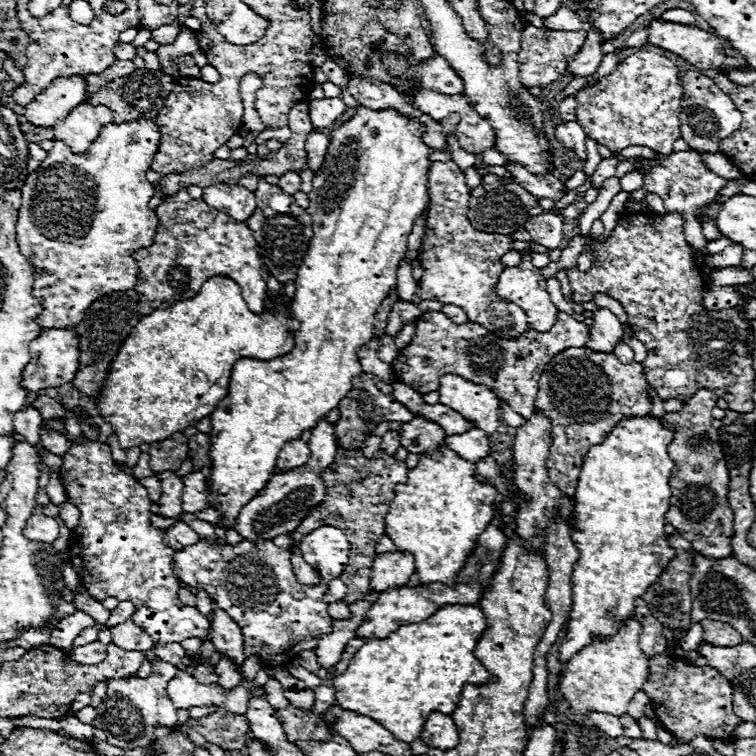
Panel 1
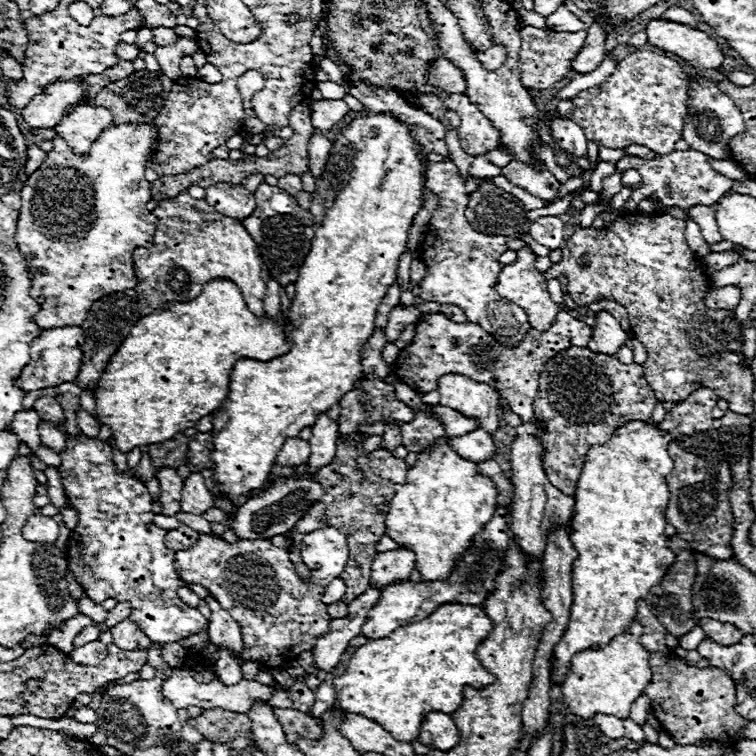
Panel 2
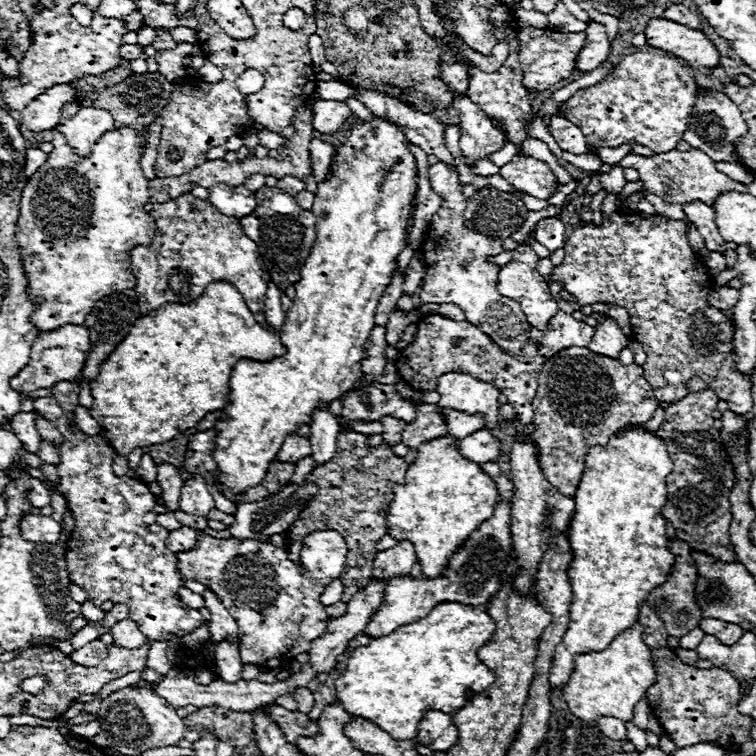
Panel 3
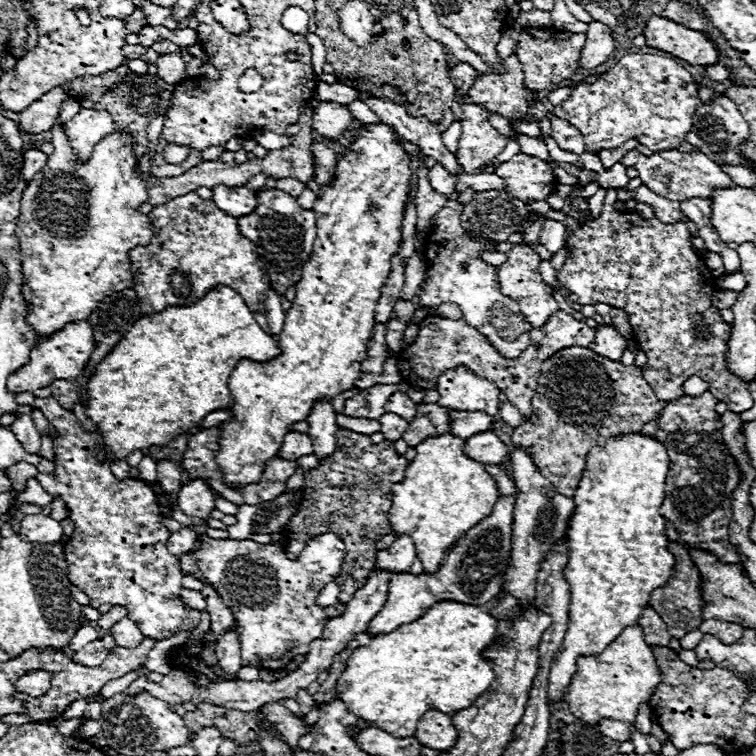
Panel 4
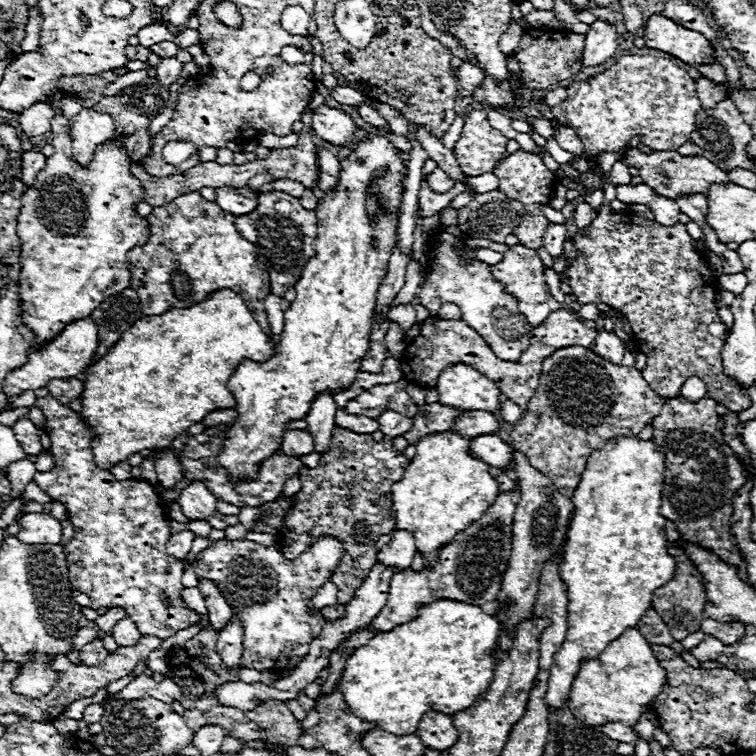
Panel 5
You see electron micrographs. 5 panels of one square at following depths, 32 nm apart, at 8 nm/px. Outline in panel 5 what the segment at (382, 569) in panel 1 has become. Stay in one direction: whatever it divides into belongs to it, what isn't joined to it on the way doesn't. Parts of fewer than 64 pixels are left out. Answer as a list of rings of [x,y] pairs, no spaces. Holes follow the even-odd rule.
[[[394,530],[390,532],[390,536],[392,536],[392,542],[378,552],[378,560],[402,570],[412,564],[412,558],[416,554],[414,536],[408,530]]]

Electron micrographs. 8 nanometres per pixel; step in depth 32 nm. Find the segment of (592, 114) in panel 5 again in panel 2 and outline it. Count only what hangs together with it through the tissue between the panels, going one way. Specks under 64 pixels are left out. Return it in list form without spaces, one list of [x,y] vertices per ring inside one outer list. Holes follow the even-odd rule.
[[[636,52],[636,54],[626,56],[622,62],[618,62],[616,70],[602,84],[582,90],[572,98],[574,110],[572,110],[570,120],[576,122],[584,130],[586,140],[594,142],[596,146],[622,148],[622,146],[630,146],[630,144],[642,144],[642,146],[652,148],[654,138],[666,136],[668,150],[664,148],[660,152],[670,152],[670,150],[674,150],[674,144],[682,138],[684,116],[688,112],[688,100],[690,100],[688,90],[690,90],[690,78],[676,60],[654,54],[654,52]]]

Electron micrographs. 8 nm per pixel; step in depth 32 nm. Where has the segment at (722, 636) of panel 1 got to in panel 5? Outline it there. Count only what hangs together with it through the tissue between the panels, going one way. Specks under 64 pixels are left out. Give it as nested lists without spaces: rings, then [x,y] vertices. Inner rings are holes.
[[[702,620],[700,630],[704,634],[716,636],[722,644],[734,644],[736,640],[740,640],[744,636],[744,624],[742,622],[718,622],[718,620]]]

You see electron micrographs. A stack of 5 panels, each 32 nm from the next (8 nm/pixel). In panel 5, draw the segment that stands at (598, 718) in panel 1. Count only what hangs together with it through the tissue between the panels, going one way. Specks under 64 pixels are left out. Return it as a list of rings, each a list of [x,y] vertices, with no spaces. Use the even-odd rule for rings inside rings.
[[[610,722],[610,724],[604,724],[600,730],[602,730],[608,738],[618,740],[618,742],[636,744],[636,740],[638,740],[636,732],[634,732],[630,726],[624,726],[624,724],[620,724],[620,722]]]

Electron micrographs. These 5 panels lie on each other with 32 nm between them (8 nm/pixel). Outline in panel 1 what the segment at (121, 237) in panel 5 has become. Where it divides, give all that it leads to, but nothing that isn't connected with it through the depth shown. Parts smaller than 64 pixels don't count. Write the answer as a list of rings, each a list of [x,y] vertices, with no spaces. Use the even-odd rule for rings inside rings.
[[[134,120],[134,122],[122,122],[122,124],[106,124],[100,129],[100,134],[96,138],[96,142],[92,142],[88,152],[84,154],[74,154],[70,152],[70,148],[62,142],[62,140],[54,140],[54,148],[48,152],[46,160],[40,164],[40,168],[32,174],[26,176],[24,188],[22,188],[22,208],[18,212],[18,224],[16,224],[16,240],[20,244],[20,252],[24,256],[28,256],[28,260],[32,260],[34,266],[34,290],[32,296],[36,296],[36,300],[40,300],[44,304],[44,312],[40,314],[38,324],[42,328],[72,328],[78,326],[80,320],[84,318],[84,312],[90,308],[90,304],[94,300],[98,300],[100,296],[108,294],[108,292],[116,292],[116,290],[124,290],[124,288],[134,288],[136,286],[136,274],[138,274],[138,266],[132,260],[132,254],[138,248],[146,248],[148,244],[152,244],[156,228],[158,228],[158,218],[154,214],[154,210],[148,208],[148,202],[154,194],[152,184],[146,180],[146,170],[158,150],[160,144],[160,128],[152,122],[152,120]]]

